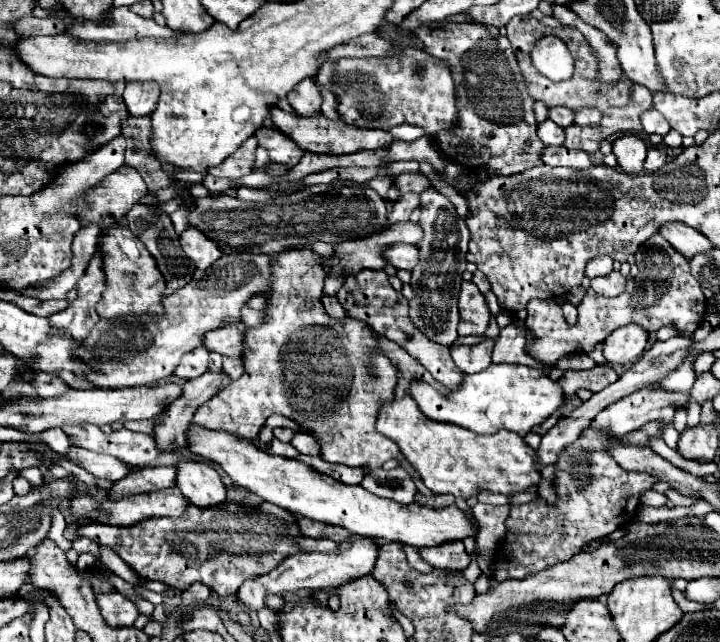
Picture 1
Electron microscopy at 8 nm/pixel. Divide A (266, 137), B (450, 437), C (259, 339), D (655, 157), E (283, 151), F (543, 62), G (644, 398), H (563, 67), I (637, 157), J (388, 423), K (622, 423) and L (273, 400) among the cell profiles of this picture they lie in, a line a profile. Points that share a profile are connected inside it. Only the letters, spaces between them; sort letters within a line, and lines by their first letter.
A E
B J
C L
D
F H
G K
I

